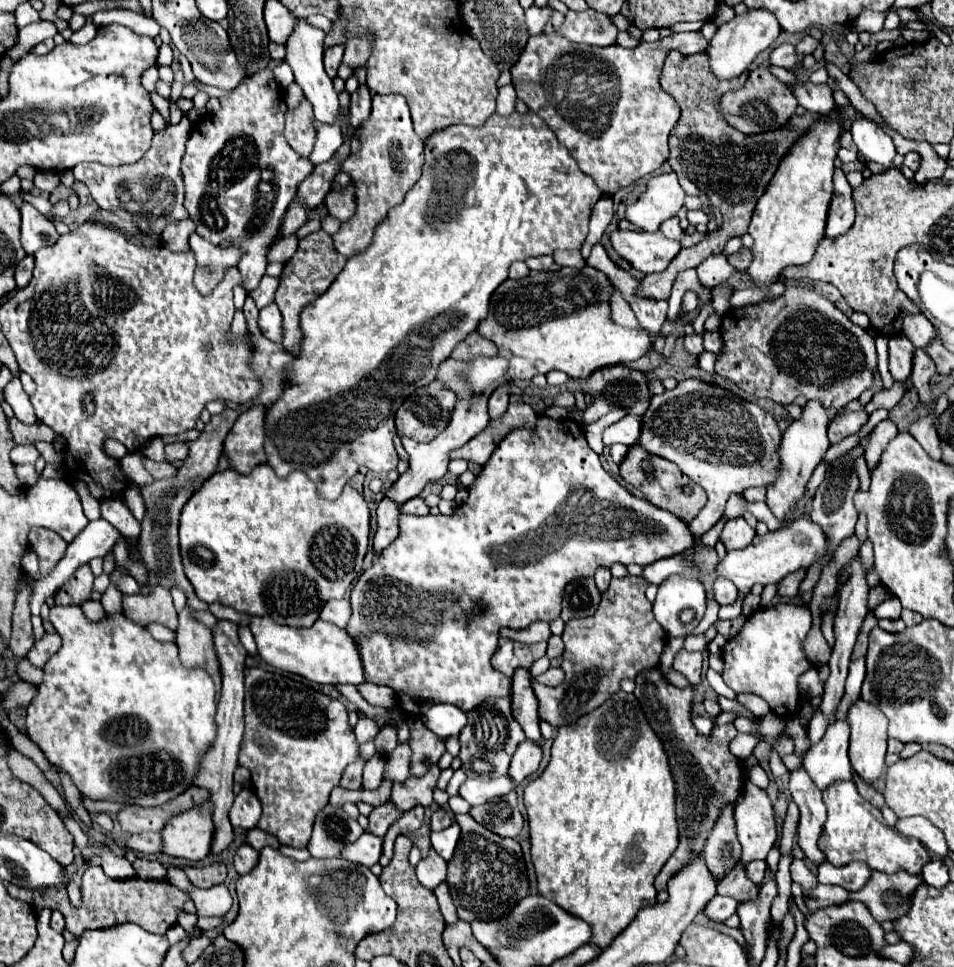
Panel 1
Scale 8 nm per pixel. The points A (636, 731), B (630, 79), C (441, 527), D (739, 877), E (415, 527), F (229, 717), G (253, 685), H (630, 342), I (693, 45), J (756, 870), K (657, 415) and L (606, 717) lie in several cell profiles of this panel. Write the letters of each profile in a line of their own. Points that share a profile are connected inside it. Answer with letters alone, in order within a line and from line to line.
A L
B I
C E
D
F
G
H
J
K

